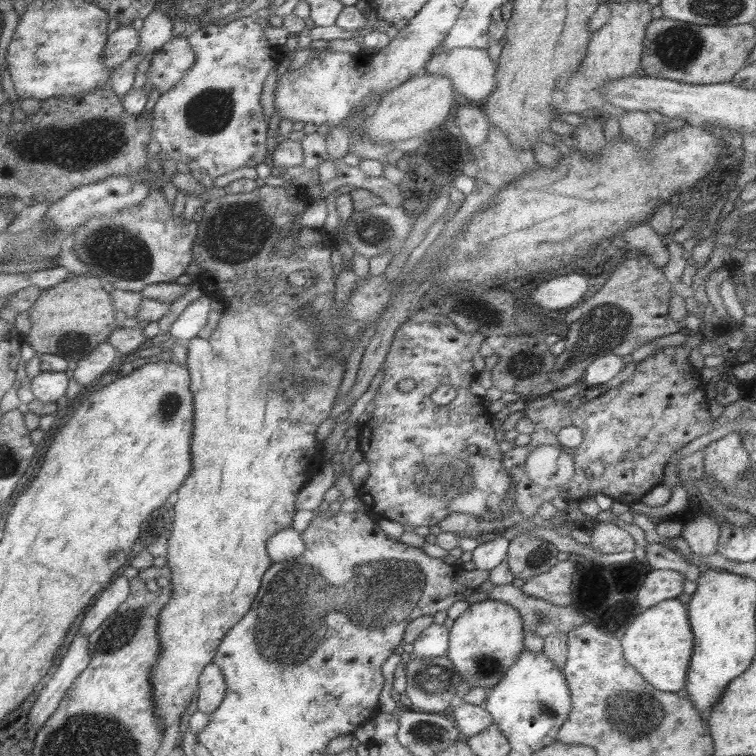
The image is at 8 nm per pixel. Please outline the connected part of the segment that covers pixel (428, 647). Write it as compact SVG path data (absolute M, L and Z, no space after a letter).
M443 624L427 626L413 642L413 652L418 659L434 658L446 654L449 647L449 632Z

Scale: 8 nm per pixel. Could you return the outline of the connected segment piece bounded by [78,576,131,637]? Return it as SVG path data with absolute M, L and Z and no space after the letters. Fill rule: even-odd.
M119 577L107 589L100 594L96 604L84 614L82 624L78 628L78 636L90 636L110 615L118 610L118 607L128 598L130 594L128 578Z

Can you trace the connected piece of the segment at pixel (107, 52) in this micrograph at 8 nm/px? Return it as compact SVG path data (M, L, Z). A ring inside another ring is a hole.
M122 25L108 36L103 50L103 64L109 68L120 66L134 54L135 48L140 43L140 32L132 25Z

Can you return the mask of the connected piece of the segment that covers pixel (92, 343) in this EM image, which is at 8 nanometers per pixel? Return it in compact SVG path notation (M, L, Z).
M72 273L66 280L43 289L38 300L27 310L31 332L27 340L37 354L53 354L78 362L119 328L111 295L94 275Z

